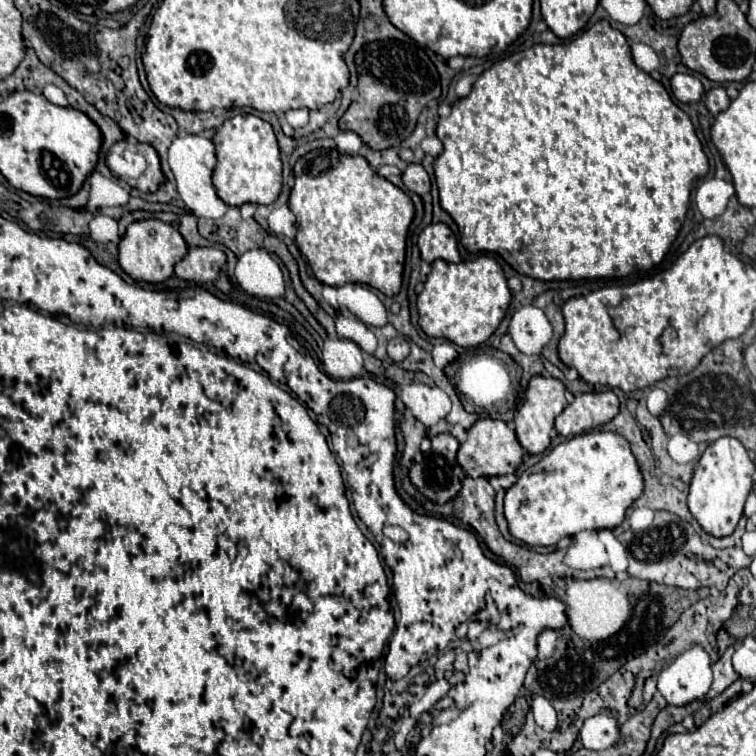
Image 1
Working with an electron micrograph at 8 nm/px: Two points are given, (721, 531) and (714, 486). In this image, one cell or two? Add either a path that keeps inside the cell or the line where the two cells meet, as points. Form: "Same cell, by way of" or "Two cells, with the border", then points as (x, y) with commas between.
Same cell, by way of (724, 530)

